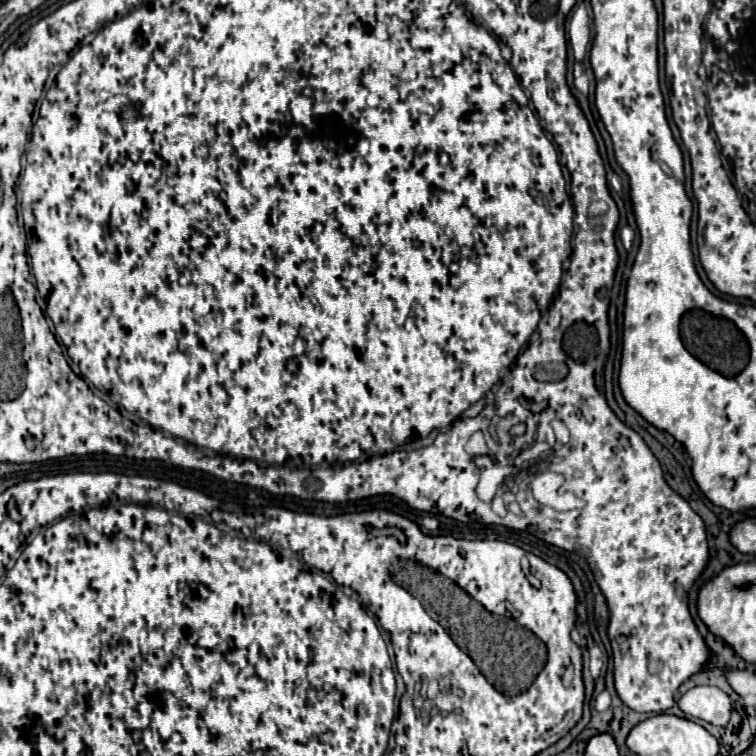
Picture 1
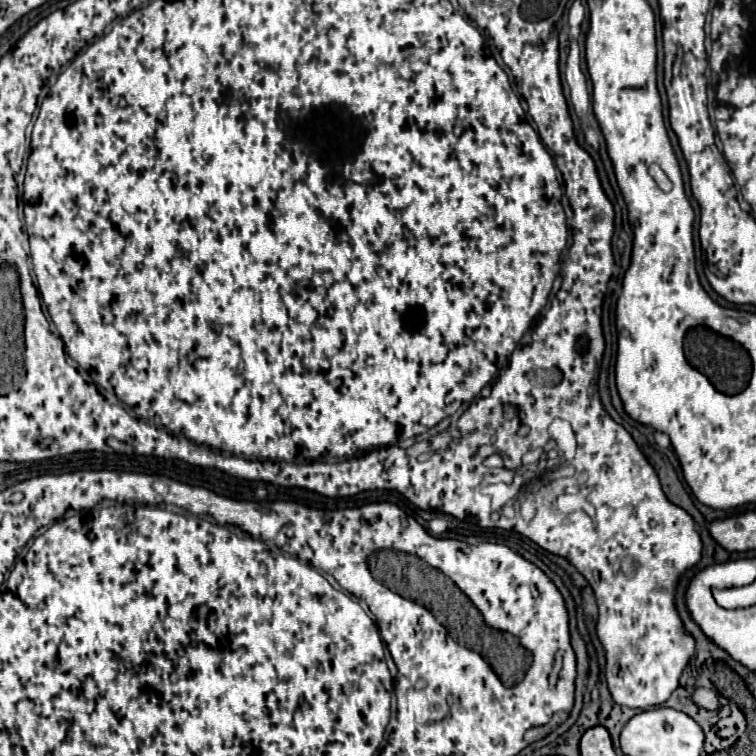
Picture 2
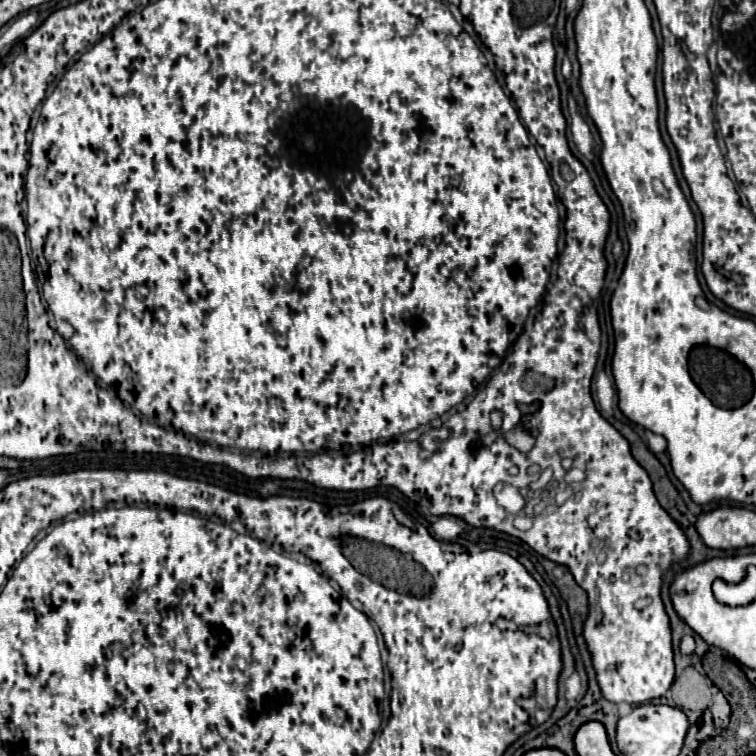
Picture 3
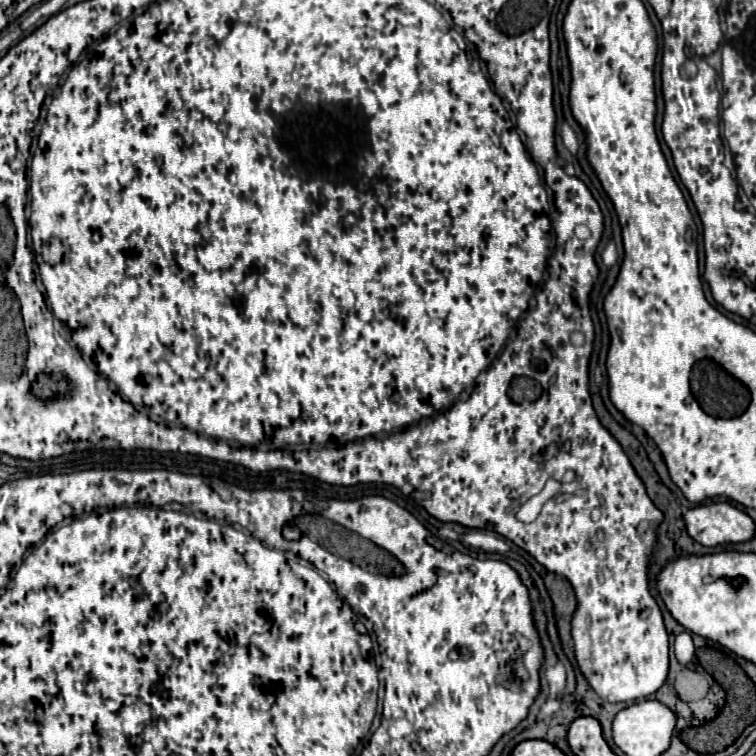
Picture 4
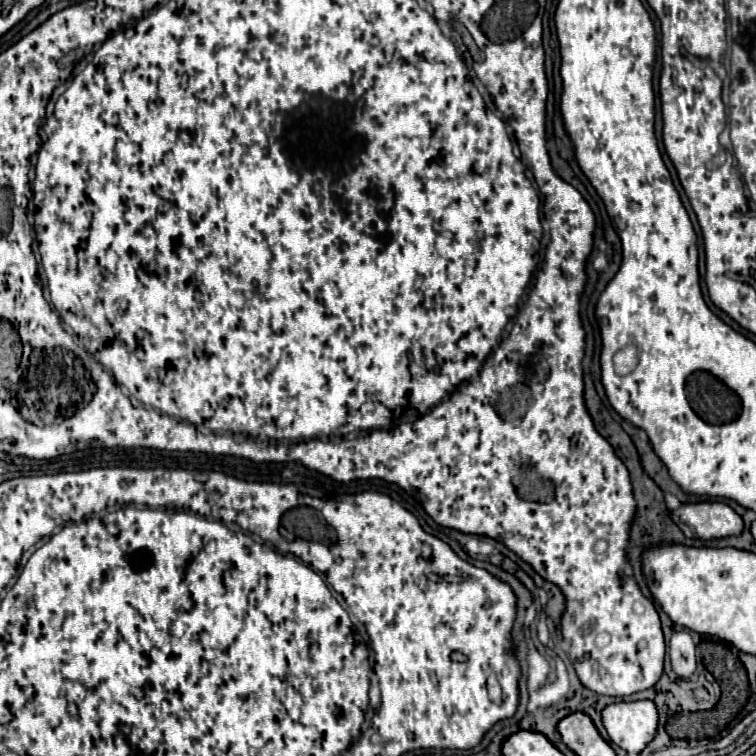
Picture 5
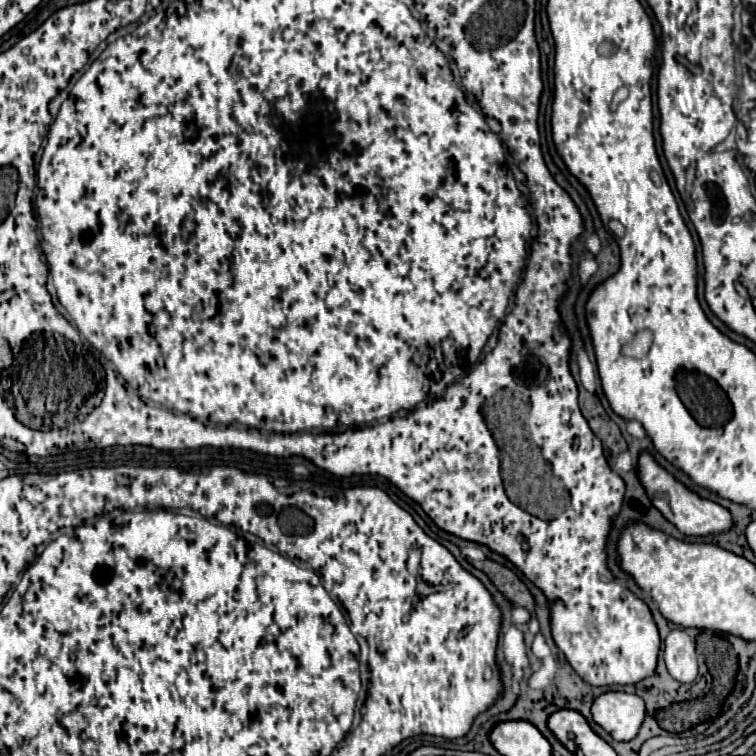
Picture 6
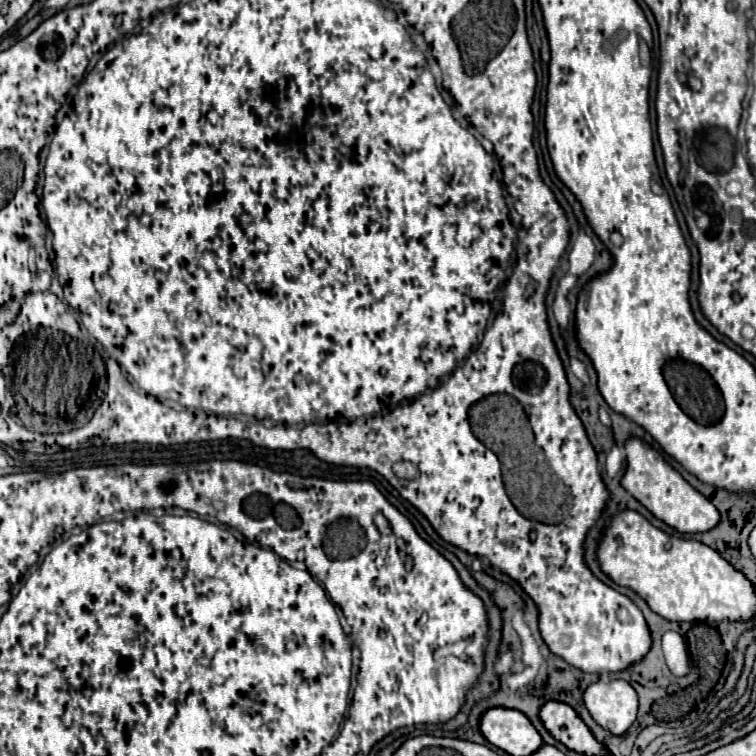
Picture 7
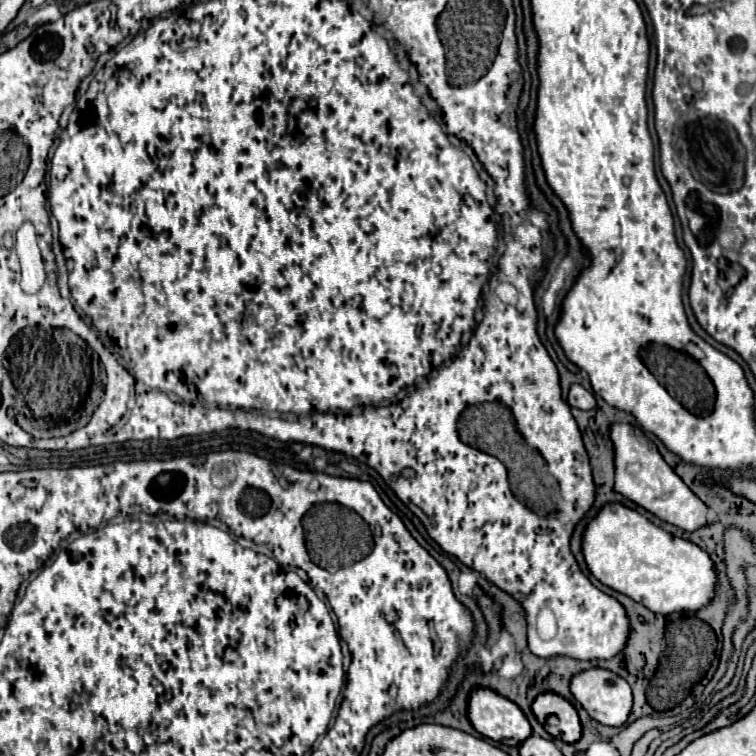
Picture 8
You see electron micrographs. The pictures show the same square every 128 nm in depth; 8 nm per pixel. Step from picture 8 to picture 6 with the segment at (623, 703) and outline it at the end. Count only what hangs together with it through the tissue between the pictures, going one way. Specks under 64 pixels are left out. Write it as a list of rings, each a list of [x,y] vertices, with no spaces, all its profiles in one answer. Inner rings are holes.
[[[606,692],[598,696],[592,706],[594,722],[618,742],[630,742],[636,738],[644,716],[644,700],[628,692]]]

